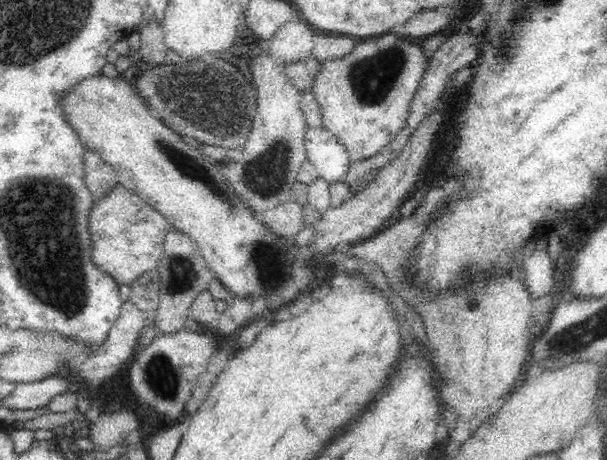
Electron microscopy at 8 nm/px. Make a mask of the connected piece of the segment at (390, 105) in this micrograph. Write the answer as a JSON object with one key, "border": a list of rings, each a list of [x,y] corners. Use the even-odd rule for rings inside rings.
{"border":[[[391,32],[379,37],[374,37],[370,40],[358,42],[354,50],[350,54],[347,54],[346,58],[342,58],[342,60],[320,63],[321,69],[318,76],[314,79],[312,92],[315,94],[322,113],[323,126],[334,134],[341,144],[344,145],[344,148],[348,151],[350,161],[363,161],[378,154],[378,151],[384,148],[386,144],[398,134],[398,130],[404,126],[404,122],[406,122],[406,118],[408,118],[408,108],[410,108],[420,79],[427,69],[426,63],[427,59],[422,51],[420,43],[412,43],[408,41],[408,39],[404,39],[404,37],[396,38],[396,35],[391,34]]]}

